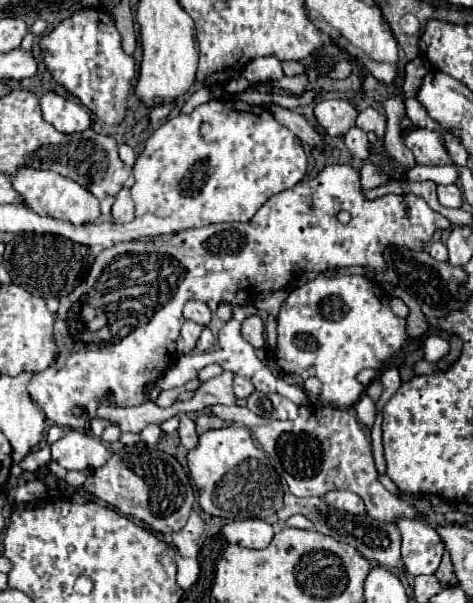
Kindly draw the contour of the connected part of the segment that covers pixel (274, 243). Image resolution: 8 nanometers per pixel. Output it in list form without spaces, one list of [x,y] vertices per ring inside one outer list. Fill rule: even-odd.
[[[330,164],[330,166],[324,166],[322,172],[320,172],[316,178],[312,178],[312,180],[302,180],[302,182],[298,182],[294,188],[288,188],[288,190],[284,190],[284,192],[272,196],[272,198],[254,214],[254,218],[252,218],[250,222],[246,222],[246,224],[242,224],[242,222],[208,224],[208,226],[202,226],[202,228],[178,232],[178,234],[174,234],[170,240],[152,240],[152,242],[140,242],[140,240],[136,242],[136,240],[132,240],[132,242],[114,244],[114,246],[102,250],[102,252],[96,256],[96,260],[94,260],[94,264],[92,264],[92,268],[90,268],[90,274],[86,276],[86,278],[94,278],[94,282],[90,282],[92,286],[88,286],[90,290],[94,290],[94,298],[96,298],[96,300],[108,300],[104,306],[100,306],[100,310],[106,314],[106,326],[108,326],[108,330],[110,330],[110,334],[112,334],[110,342],[107,344],[97,344],[82,342],[82,340],[80,340],[80,326],[78,326],[78,322],[80,322],[80,312],[82,312],[82,310],[80,310],[80,302],[72,302],[72,298],[68,296],[70,306],[68,306],[66,312],[58,310],[58,320],[56,320],[56,326],[54,326],[54,332],[56,332],[56,338],[58,338],[58,358],[56,358],[56,362],[54,362],[50,368],[46,368],[44,372],[34,374],[34,378],[28,382],[28,392],[30,392],[32,400],[46,412],[48,420],[52,420],[54,424],[58,424],[58,426],[62,426],[62,428],[88,430],[88,428],[90,428],[90,420],[96,418],[96,406],[98,406],[98,402],[106,396],[106,392],[112,392],[112,394],[114,394],[114,396],[112,396],[112,402],[114,402],[114,404],[120,404],[120,406],[138,406],[138,404],[144,402],[146,386],[152,384],[152,382],[156,382],[156,378],[164,372],[164,368],[172,362],[172,356],[176,354],[176,340],[178,340],[178,334],[180,334],[180,326],[182,326],[182,322],[184,322],[182,308],[184,308],[184,304],[186,304],[188,300],[204,302],[204,304],[210,306],[212,312],[216,312],[216,306],[218,306],[220,302],[228,302],[228,304],[232,304],[232,306],[234,306],[234,304],[246,304],[246,302],[250,302],[250,298],[256,298],[256,296],[262,294],[262,292],[274,292],[274,290],[284,288],[284,286],[296,276],[298,268],[300,268],[300,272],[332,272],[332,270],[338,270],[338,268],[352,268],[352,266],[362,266],[362,268],[368,268],[368,270],[378,270],[378,268],[384,268],[384,266],[386,266],[386,262],[384,262],[384,250],[386,250],[388,246],[400,246],[400,248],[408,248],[408,250],[422,250],[426,244],[432,242],[432,236],[434,236],[436,230],[448,230],[448,228],[450,228],[448,218],[444,218],[442,214],[434,212],[434,210],[426,204],[426,200],[424,200],[422,196],[414,196],[414,194],[386,194],[386,196],[380,196],[380,198],[376,198],[376,200],[366,200],[366,198],[364,198],[364,190],[362,190],[362,186],[360,186],[360,172],[356,172],[356,170],[354,170],[352,166],[348,166],[348,164]],[[340,210],[348,210],[348,212],[350,212],[350,222],[348,222],[348,224],[340,224],[340,222],[338,222],[336,214],[338,214]],[[94,272],[102,272],[102,286],[98,286],[100,276],[94,274]],[[112,288],[118,288],[118,302],[112,300]],[[74,408],[80,408],[84,414],[76,416],[76,414],[74,414]]]

